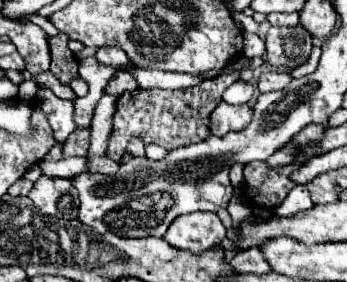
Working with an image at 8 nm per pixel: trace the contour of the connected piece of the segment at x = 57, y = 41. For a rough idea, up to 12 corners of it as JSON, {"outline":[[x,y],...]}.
{"outline":[[68,35],[48,37],[50,71],[62,85],[78,79]]}

